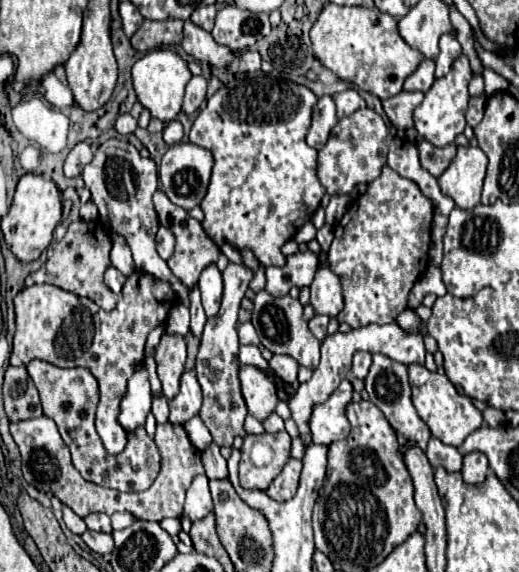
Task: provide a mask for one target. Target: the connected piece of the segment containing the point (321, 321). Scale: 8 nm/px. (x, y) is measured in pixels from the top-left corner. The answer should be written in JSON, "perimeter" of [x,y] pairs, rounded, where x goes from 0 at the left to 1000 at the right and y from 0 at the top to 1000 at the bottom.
{"perimeter":[[[603,552],[603,559],[595,563],[595,577],[603,580],[603,587],[611,594],[626,594],[630,587],[630,566],[634,566],[634,556],[630,552]]]}

